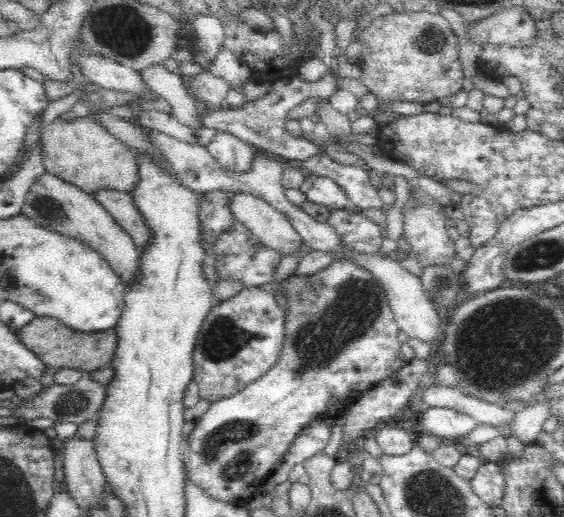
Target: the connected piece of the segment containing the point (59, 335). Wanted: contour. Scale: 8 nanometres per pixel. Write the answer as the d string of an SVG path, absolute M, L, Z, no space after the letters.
M36 316L28 325L16 329L16 332L20 342L28 346L28 349L32 350L44 365L54 370L70 367L87 373L96 371L112 362L118 345L118 336L114 328L99 332L81 332L69 328L50 316Z

